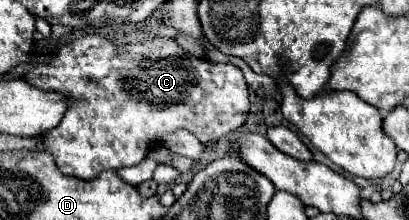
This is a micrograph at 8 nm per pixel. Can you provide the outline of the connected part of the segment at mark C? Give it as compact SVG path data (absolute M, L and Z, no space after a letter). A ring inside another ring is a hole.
M84 35L80 37L78 41L74 41L72 45L64 45L52 59L48 65L38 65L32 69L32 73L26 75L26 81L38 89L44 89L44 91L58 91L66 97L72 99L62 123L56 127L56 129L50 129L48 133L42 135L44 143L42 147L38 149L44 149L44 151L50 151L54 157L56 157L56 163L60 167L62 173L66 175L74 175L78 179L92 179L96 177L100 171L104 169L122 169L122 167L134 167L138 165L148 149L156 143L154 139L158 135L166 135L170 131L176 131L176 129L188 129L190 133L194 133L202 143L214 143L218 141L220 137L228 135L230 131L242 127L248 119L248 113L250 113L250 99L248 99L248 87L246 87L246 81L244 81L244 75L242 71L236 67L236 65L230 65L230 63L212 63L212 61L200 61L200 59L194 59L194 57L178 57L178 59L156 59L154 55L154 45L156 45L156 39L146 45L146 43L132 43L132 45L124 45L124 47L118 47L114 45L112 41L108 41L106 37L102 35Z

